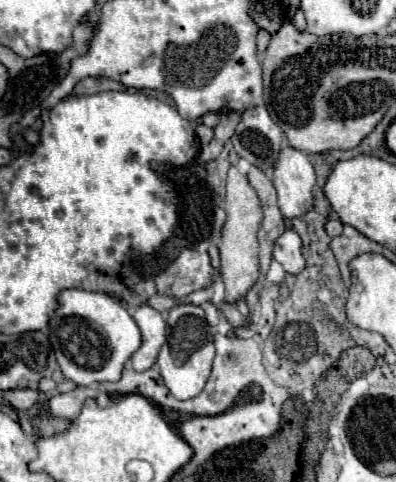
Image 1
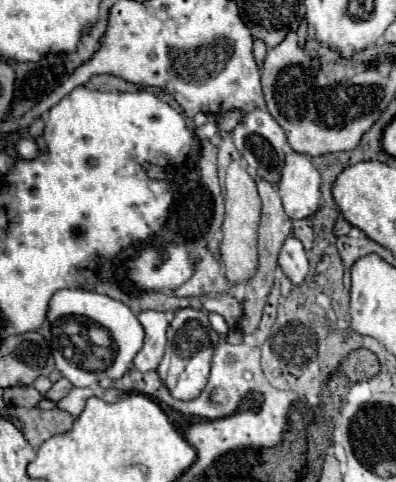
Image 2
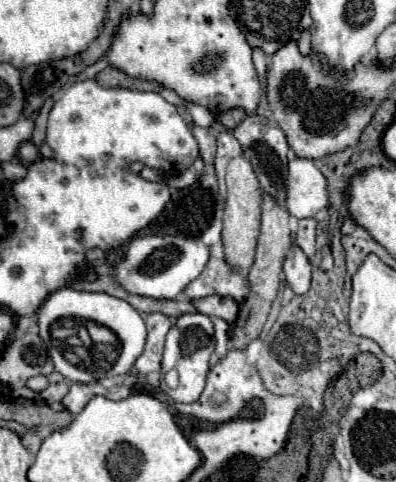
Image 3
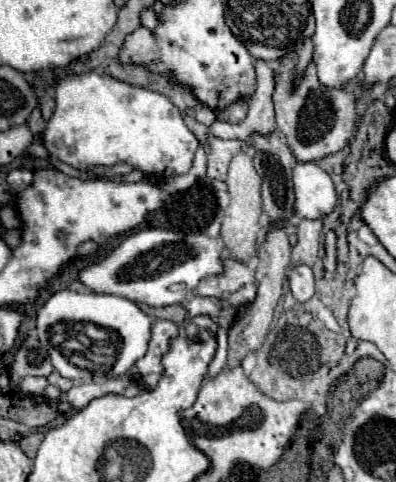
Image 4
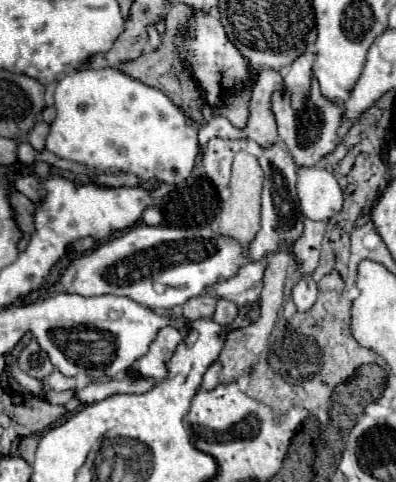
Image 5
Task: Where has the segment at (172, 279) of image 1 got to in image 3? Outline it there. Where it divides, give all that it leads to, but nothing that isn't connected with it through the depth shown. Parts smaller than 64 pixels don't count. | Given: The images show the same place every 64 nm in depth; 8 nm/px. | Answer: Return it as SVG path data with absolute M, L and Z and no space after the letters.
M212 254L204 272L192 284L188 284L188 288L184 288L184 294L190 300L218 294L218 296L230 296L236 302L242 302L244 296L248 294L246 276L232 270L222 256Z

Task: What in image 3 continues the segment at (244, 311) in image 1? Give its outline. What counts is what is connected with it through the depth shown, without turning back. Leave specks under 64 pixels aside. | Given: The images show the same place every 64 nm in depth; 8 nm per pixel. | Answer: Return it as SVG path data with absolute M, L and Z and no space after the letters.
M206 296L194 302L196 310L210 316L210 318L224 318L228 324L232 324L238 316L238 302L228 296Z

